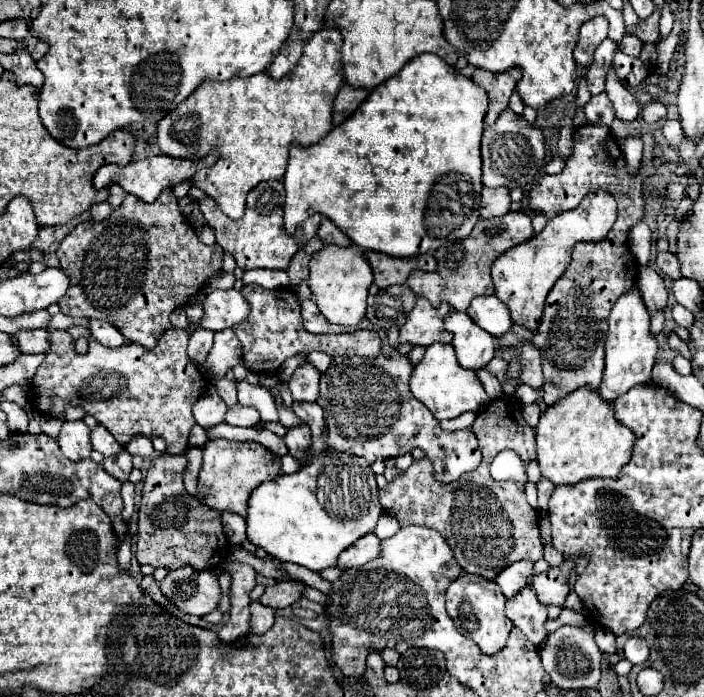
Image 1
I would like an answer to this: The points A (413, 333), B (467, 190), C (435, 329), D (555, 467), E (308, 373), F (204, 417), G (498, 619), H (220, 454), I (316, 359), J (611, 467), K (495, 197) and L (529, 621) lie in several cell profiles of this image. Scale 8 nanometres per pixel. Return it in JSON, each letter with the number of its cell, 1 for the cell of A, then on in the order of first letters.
{"A":1,"B":2,"C":1,"D":3,"E":4,"F":5,"G":6,"H":7,"I":8,"J":3,"K":9,"L":10}

